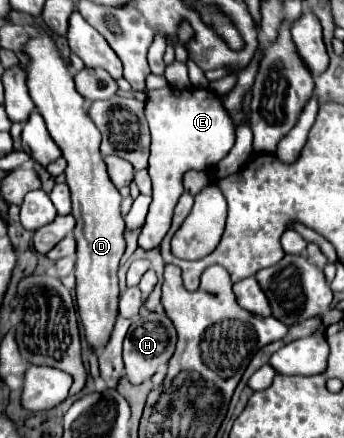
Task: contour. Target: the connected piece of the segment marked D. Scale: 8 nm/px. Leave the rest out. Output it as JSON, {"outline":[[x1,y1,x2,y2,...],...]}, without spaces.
{"outline":[[31,25,29,43,23,45,21,51,25,51,29,57,29,65,23,67,23,71,27,73,29,95,35,101,39,113,47,123,47,129,53,141,59,145,67,161,65,177,67,177,67,185,71,189,71,201,73,201,71,215,77,219,77,225,73,229,73,235,77,241,77,261,75,261,77,313,83,323,85,339,89,347,93,351,99,351,109,343,113,325,119,315,117,269,127,247,123,239,125,221,119,209,123,197,119,195,115,185,111,185,103,155,99,153,101,133,89,119,85,109,85,99,77,93,73,83,73,73,67,69,65,59,55,47,55,41,49,35,49,31,45,31,41,25]]}

